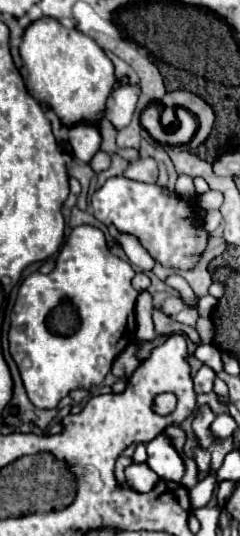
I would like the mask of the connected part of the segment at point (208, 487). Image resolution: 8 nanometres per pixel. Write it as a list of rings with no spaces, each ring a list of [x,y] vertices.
[[[210,471],[210,477],[206,477],[204,481],[200,481],[196,487],[188,491],[192,507],[204,507],[212,499],[214,487],[216,487],[216,479],[214,479],[214,471]]]

